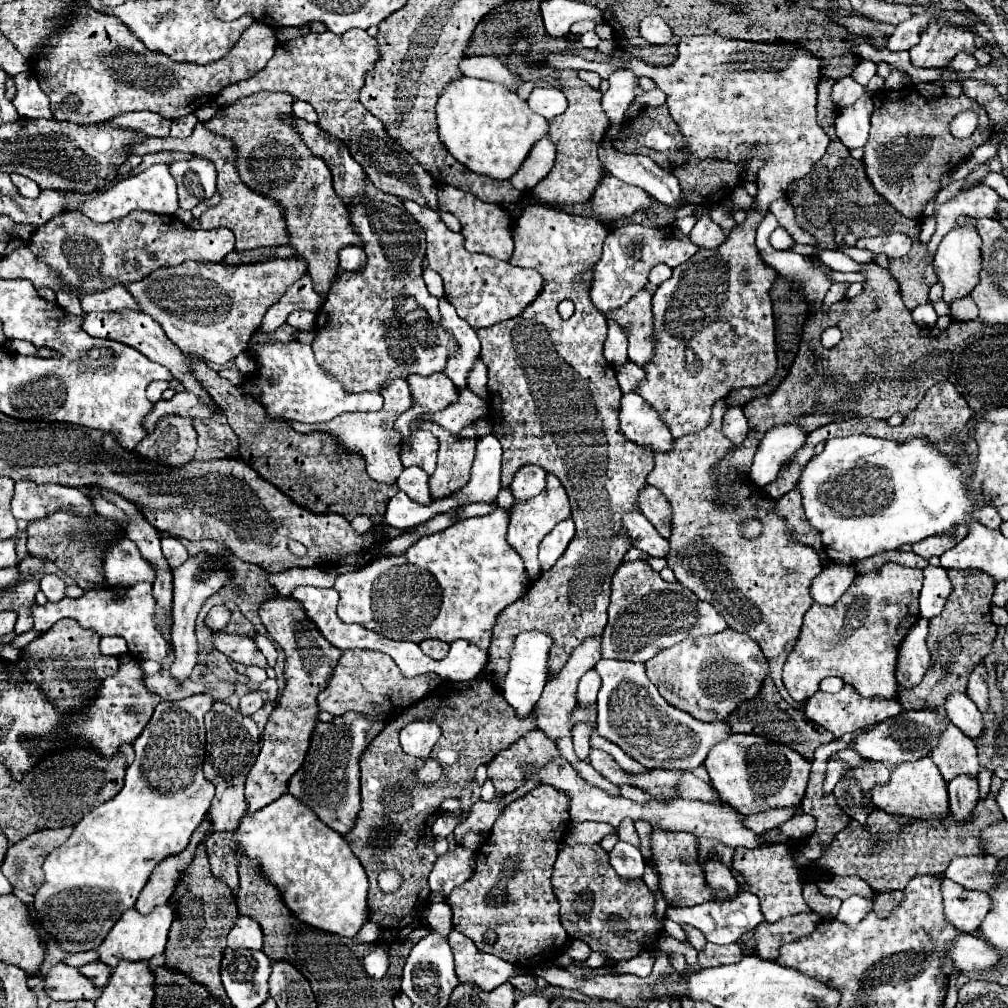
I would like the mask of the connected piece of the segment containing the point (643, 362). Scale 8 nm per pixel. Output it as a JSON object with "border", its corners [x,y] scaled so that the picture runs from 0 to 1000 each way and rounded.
{"border":[[[635,287],[619,305],[607,309],[617,328],[623,334],[623,356],[633,364],[641,364],[649,354],[649,313],[647,293]]]}

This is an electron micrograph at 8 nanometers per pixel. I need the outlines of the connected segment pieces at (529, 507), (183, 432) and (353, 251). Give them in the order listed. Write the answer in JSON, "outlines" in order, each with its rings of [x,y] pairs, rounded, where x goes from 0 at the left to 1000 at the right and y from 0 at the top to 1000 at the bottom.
{"outlines":[[[[546,469],[542,471],[542,485],[534,493],[528,493],[526,497],[510,495],[508,509],[506,509],[506,523],[504,523],[504,539],[520,555],[520,563],[526,568],[526,572],[532,572],[536,568],[532,549],[534,549],[534,541],[536,541],[538,533],[544,531],[562,513],[565,513],[563,491],[562,491],[562,487],[560,487],[560,483],[552,471],[546,471]]],[[[161,414],[151,430],[147,430],[135,443],[135,449],[161,457],[161,461],[181,461],[188,457],[194,447],[194,426],[188,414]]],[[[347,243],[337,249],[337,265],[341,269],[355,269],[355,267],[361,267],[361,263],[363,263],[363,253],[359,245]]]]}

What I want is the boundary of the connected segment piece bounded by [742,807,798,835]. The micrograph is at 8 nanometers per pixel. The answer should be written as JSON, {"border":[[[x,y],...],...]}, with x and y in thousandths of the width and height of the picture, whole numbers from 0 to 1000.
{"border":[[[792,801],[790,803],[762,803],[762,805],[756,805],[756,807],[748,807],[748,809],[736,809],[736,814],[744,824],[754,828],[762,822],[774,820],[784,811],[788,811],[790,805],[792,805]]]}

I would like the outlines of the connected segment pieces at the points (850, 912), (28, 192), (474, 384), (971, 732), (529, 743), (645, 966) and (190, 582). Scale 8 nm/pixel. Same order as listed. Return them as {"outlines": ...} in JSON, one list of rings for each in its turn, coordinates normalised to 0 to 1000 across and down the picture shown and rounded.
{"outlines":[[[[847,888],[847,890],[839,892],[839,894],[835,894],[835,900],[833,900],[829,912],[835,914],[837,918],[851,918],[859,910],[859,906],[865,904],[865,894],[867,892]]],[[[12,172],[10,176],[12,176],[12,182],[18,186],[20,193],[24,193],[24,195],[38,195],[40,193],[40,186],[32,178],[28,178],[24,174],[18,174],[18,172]]],[[[474,356],[472,360],[470,360],[470,364],[468,364],[468,368],[466,368],[466,372],[464,372],[464,384],[472,390],[472,392],[476,392],[478,396],[482,396],[482,364],[480,364],[480,360]]],[[[944,688],[937,695],[937,705],[942,715],[960,731],[968,733],[974,727],[974,707],[958,688]]],[[[532,723],[516,731],[504,743],[496,745],[484,757],[484,771],[490,775],[494,787],[508,787],[522,777],[518,767],[520,757],[540,759],[550,749],[554,749],[552,737],[544,733],[536,723]]],[[[637,943],[633,949],[613,955],[609,965],[627,965],[633,969],[643,969],[647,965],[647,957],[649,957],[649,947],[645,943]]],[[[198,549],[194,553],[188,553],[185,559],[181,559],[179,563],[171,564],[171,572],[173,572],[173,594],[171,594],[171,610],[173,610],[173,620],[171,620],[171,646],[175,650],[173,658],[169,660],[169,670],[175,676],[185,676],[190,668],[190,662],[196,658],[196,638],[194,638],[194,630],[192,630],[192,616],[194,610],[200,602],[200,598],[204,596],[204,592],[208,592],[210,588],[214,588],[218,582],[222,582],[228,574],[226,566],[224,566],[224,559],[216,557],[216,555],[208,555],[204,549]]]]}

